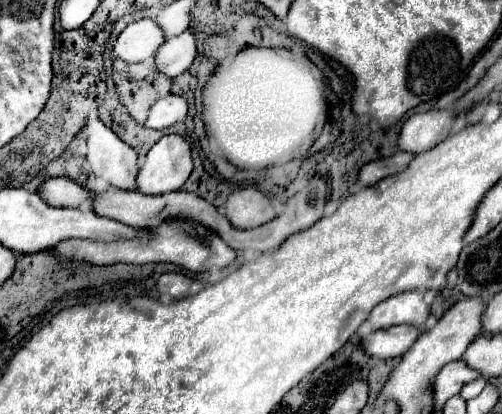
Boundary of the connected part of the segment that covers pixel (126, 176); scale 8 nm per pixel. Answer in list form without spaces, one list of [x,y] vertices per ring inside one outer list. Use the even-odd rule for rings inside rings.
[[[98,118],[88,120],[82,128],[82,134],[86,136],[86,160],[92,168],[92,174],[104,178],[110,186],[120,190],[136,188],[138,152],[124,144]]]

